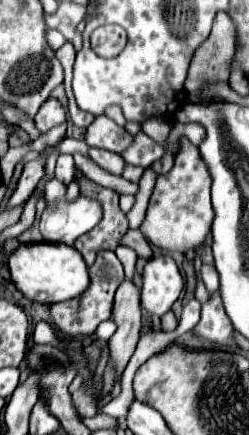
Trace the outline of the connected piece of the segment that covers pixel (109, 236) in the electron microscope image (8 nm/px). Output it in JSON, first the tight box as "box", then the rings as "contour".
{"box":[74,171,128,265],"contour":[[[76,171],[76,177],[80,177],[80,193],[88,197],[96,197],[104,205],[104,217],[100,225],[74,243],[74,247],[82,253],[84,261],[92,265],[98,251],[104,251],[104,249],[114,251],[118,247],[120,237],[128,231],[128,219],[120,211],[120,205],[118,205],[120,195],[116,191],[96,185],[94,181],[86,179],[80,171]]]}

